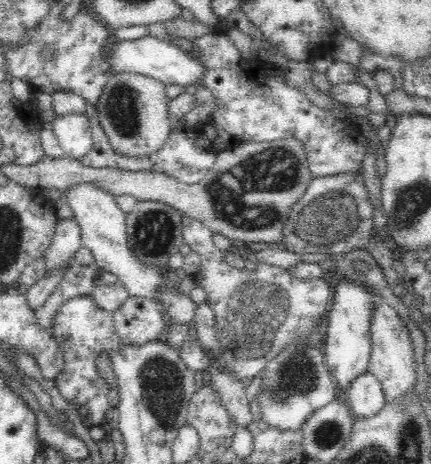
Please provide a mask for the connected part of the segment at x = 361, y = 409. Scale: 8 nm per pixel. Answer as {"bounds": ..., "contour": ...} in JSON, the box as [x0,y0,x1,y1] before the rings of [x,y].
{"bounds":[347,372,386,418],"contour":[[[369,372],[361,374],[347,390],[349,404],[356,416],[371,418],[386,404],[385,392],[378,378]]]}

